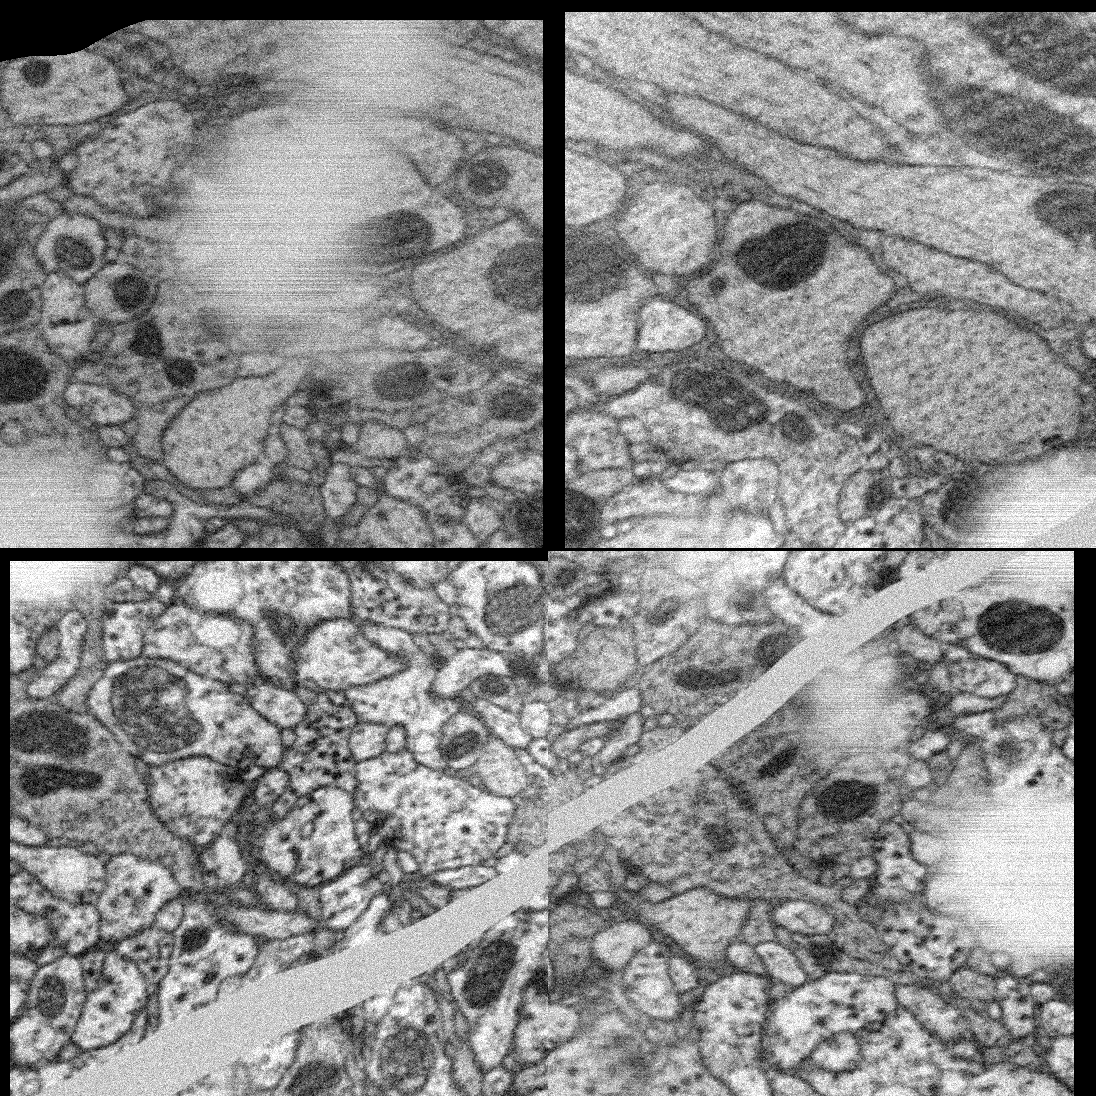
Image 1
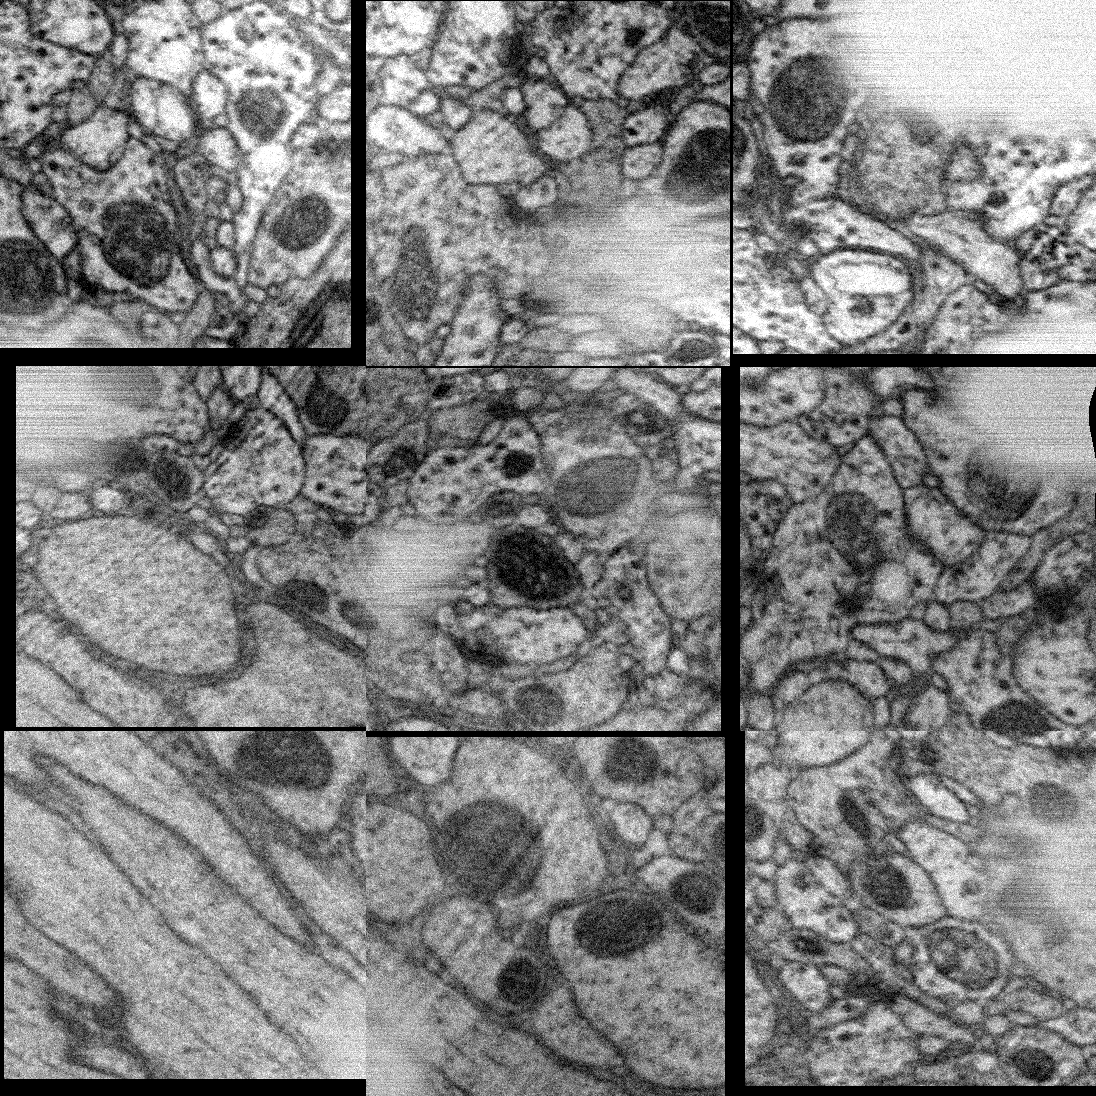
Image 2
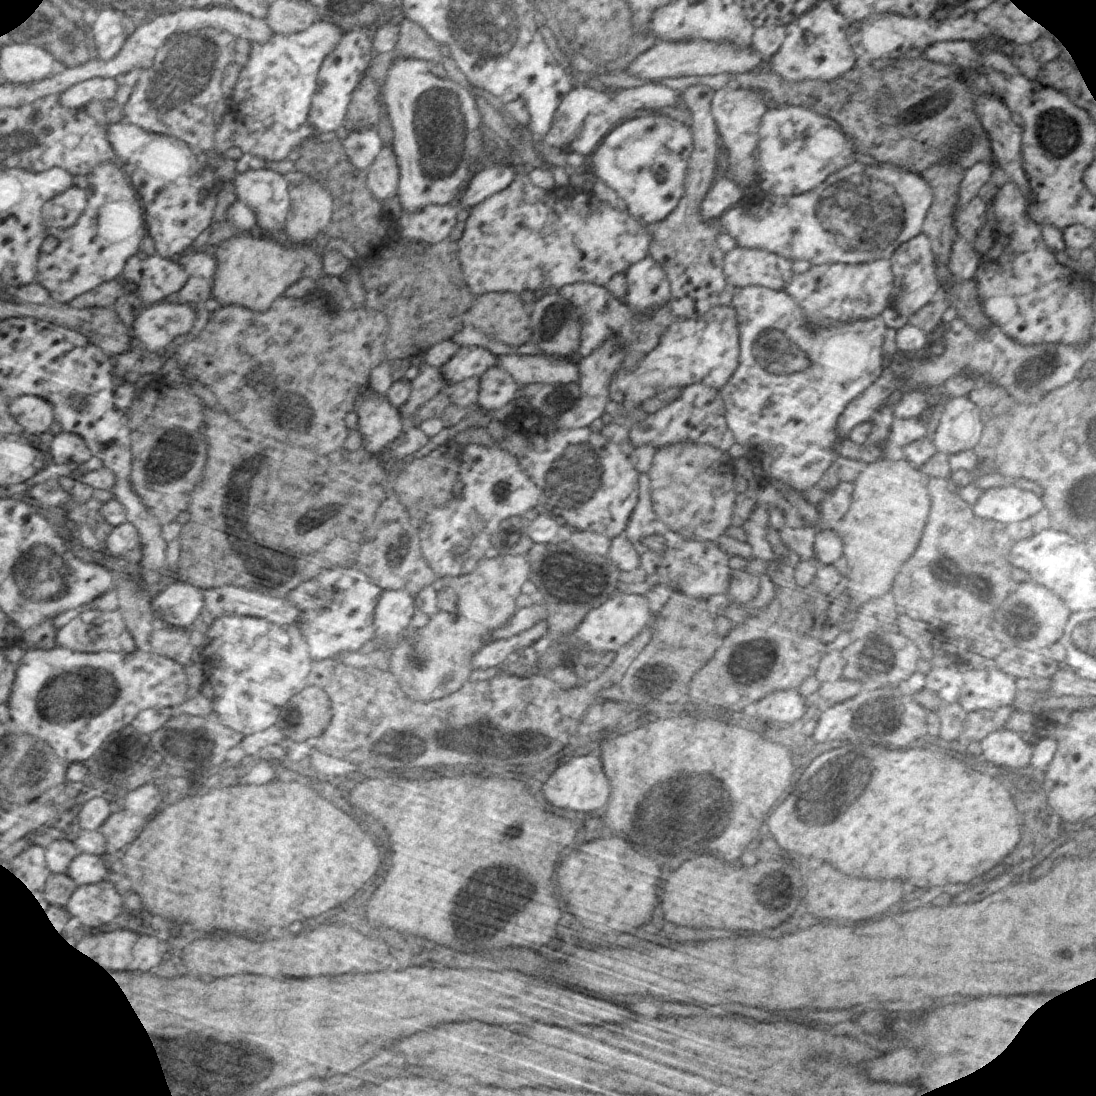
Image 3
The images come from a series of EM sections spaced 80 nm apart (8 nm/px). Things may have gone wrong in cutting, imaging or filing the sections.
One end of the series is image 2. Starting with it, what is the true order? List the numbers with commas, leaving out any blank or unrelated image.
2, 3, 1

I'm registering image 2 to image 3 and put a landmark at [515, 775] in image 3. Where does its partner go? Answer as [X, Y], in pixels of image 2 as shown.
[366, 695]

